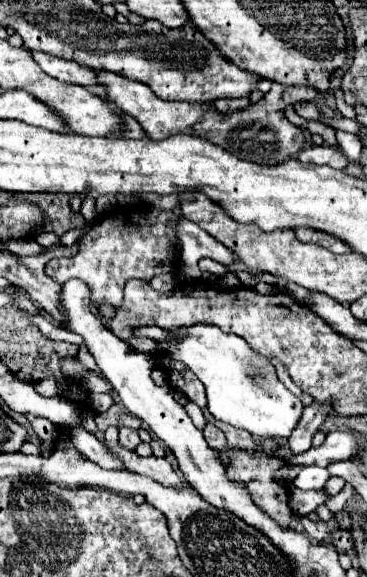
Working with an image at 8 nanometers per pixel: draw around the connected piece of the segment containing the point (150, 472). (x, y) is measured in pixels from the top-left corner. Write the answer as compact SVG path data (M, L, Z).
M121 445L113 447L111 453L113 453L113 451L115 451L115 453L119 455L119 459L127 465L127 469L133 471L133 473L147 475L147 477L151 477L153 481L157 481L157 483L161 483L161 485L165 485L165 487L173 487L173 489L179 489L179 487L183 487L183 485L189 485L183 477L179 477L179 475L173 471L171 463L169 463L167 459L159 459L159 457L147 457L147 459L143 459L143 457L137 457L135 451L129 451L129 449L121 447Z

